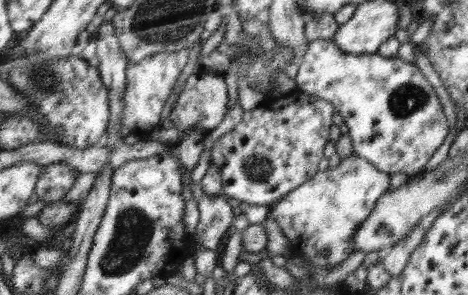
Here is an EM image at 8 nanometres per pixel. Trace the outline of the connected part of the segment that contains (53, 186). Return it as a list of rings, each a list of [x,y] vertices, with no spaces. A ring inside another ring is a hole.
[[[63,162],[41,165],[40,174],[35,184],[38,200],[46,202],[46,209],[55,206],[72,188],[79,174],[77,168],[72,168]]]

